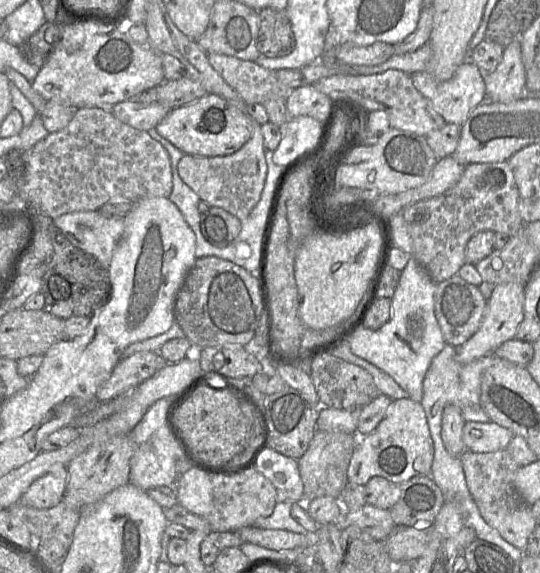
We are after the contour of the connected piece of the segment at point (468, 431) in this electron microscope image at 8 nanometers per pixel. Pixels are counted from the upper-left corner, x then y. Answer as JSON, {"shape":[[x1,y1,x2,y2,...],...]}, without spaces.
{"shape":[[466,421,463,426,463,442,466,451,504,450,514,436,512,431,495,422]]}

